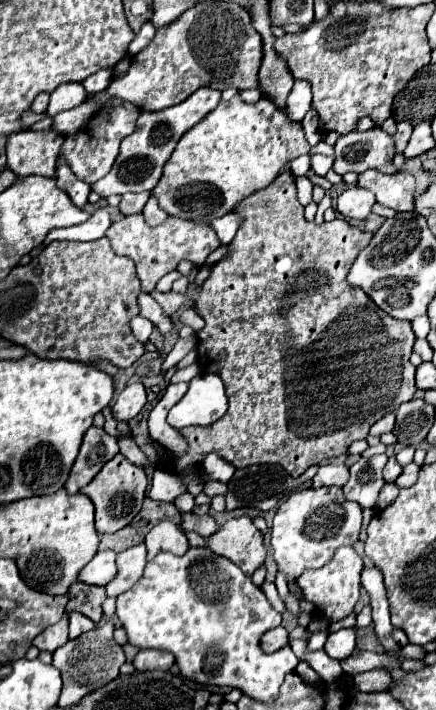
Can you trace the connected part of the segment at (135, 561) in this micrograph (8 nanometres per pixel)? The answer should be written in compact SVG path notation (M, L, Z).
M138 544L120 552L116 556L116 566L118 566L118 574L110 584L106 584L108 596L114 596L114 598L126 592L128 588L132 588L136 580L142 576L146 566L146 546Z

